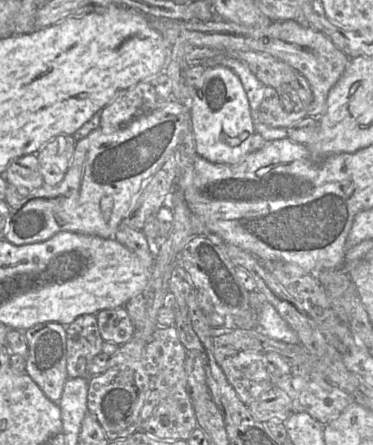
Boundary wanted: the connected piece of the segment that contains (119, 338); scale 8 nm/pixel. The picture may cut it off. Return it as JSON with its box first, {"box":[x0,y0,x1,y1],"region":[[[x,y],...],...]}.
{"box":[96,306,135,346],"region":[[[125,306],[100,310],[96,318],[104,341],[120,346],[128,342],[135,332],[135,326]]]}

